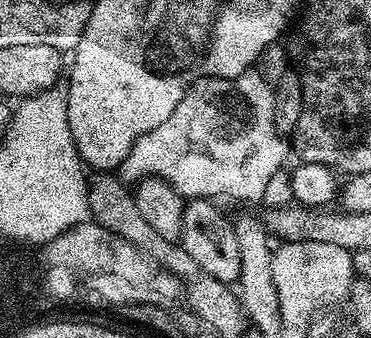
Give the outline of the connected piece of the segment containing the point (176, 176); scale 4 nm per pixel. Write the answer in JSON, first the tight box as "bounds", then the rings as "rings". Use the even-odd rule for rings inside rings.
{"bounds":[120,70,288,202],"rings":[[[251,70],[245,72],[231,80],[207,78],[197,80],[186,91],[184,98],[180,102],[180,106],[176,106],[176,110],[172,110],[168,122],[156,126],[156,130],[144,134],[134,143],[132,150],[128,154],[128,158],[121,166],[120,179],[123,184],[133,186],[141,181],[149,180],[152,176],[159,176],[162,180],[168,181],[174,190],[179,192],[184,198],[218,198],[214,196],[227,196],[230,200],[254,200],[254,202],[258,202],[261,201],[264,190],[268,187],[268,182],[272,178],[272,174],[283,169],[285,164],[282,163],[286,160],[286,148],[288,152],[287,141],[279,136],[274,128],[274,88],[267,84],[266,79],[259,76],[257,71]]]}

